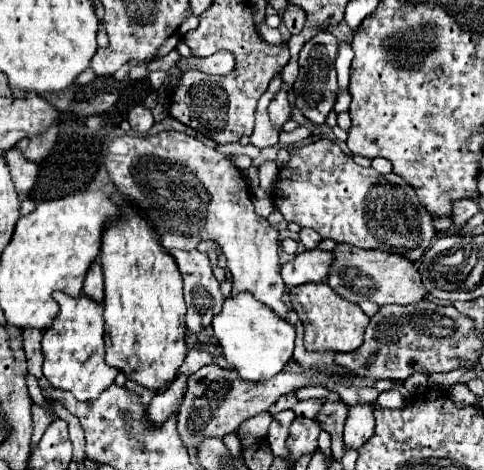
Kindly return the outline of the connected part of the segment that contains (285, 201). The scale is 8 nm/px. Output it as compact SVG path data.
M330 139L290 147L290 161L280 167L278 181L274 181L272 203L286 217L286 221L294 221L300 227L310 227L324 239L336 239L338 243L348 243L360 249L380 249L392 255L408 257L410 261L418 261L434 239L434 219L426 213L426 209L422 209L422 203L410 185L398 179L396 173L380 175L372 167L366 169L356 165L352 157Z

